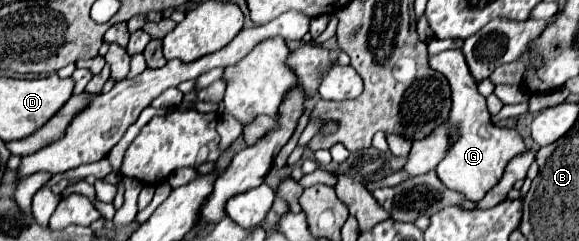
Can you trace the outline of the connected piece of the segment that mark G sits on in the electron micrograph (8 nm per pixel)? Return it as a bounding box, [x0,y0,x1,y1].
[430,50,526,202]

